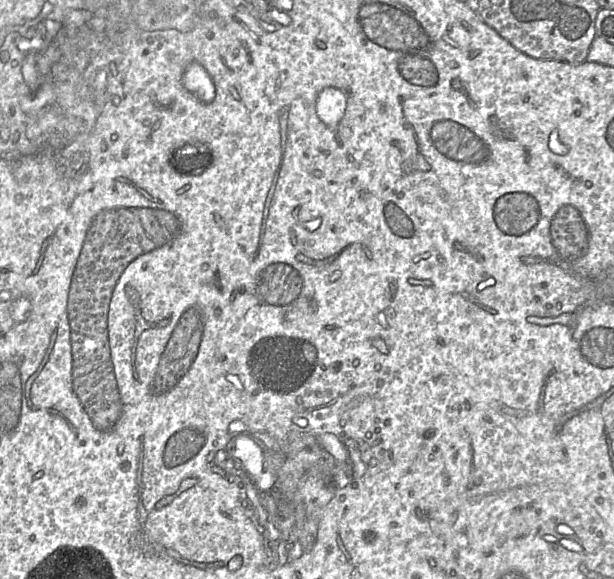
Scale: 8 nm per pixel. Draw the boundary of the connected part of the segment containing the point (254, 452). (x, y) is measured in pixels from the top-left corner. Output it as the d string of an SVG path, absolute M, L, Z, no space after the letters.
M249 435L236 436L232 444L234 448L234 458L241 463L250 480L258 487L258 492L261 492L258 478L262 475L263 470L264 472L268 471L264 466L261 447L254 439L249 437Z

